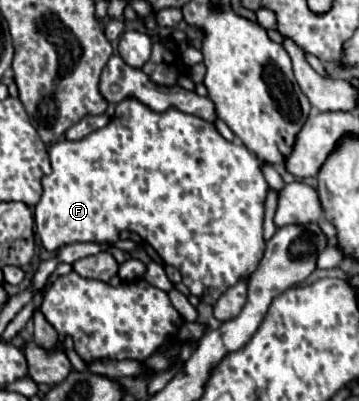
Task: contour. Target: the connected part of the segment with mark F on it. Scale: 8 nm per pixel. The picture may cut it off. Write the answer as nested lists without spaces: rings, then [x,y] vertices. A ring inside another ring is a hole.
[[[123,100],[117,104],[115,116],[111,118],[109,126],[101,128],[101,132],[91,132],[89,136],[85,136],[85,140],[61,140],[49,146],[49,156],[51,156],[51,166],[53,172],[49,176],[43,178],[43,194],[41,200],[35,206],[35,224],[37,224],[37,232],[41,236],[41,242],[47,250],[59,250],[65,244],[75,244],[75,242],[95,242],[95,244],[113,244],[117,242],[120,233],[123,230],[129,232],[137,232],[141,236],[143,242],[151,244],[155,248],[155,252],[163,258],[165,264],[175,266],[181,276],[183,276],[183,284],[191,290],[191,294],[195,294],[197,298],[201,298],[207,304],[215,304],[219,300],[219,296],[235,286],[239,280],[247,280],[259,266],[261,256],[265,254],[265,238],[263,238],[263,204],[265,204],[265,194],[267,194],[267,182],[261,174],[261,166],[259,166],[259,158],[255,154],[251,154],[241,142],[227,142],[211,122],[193,116],[193,114],[185,114],[179,112],[175,108],[169,108],[163,114],[157,114],[153,110],[149,110],[147,106],[143,106],[137,100]]]

